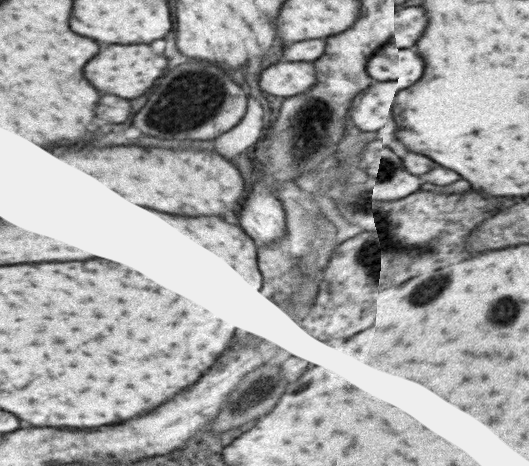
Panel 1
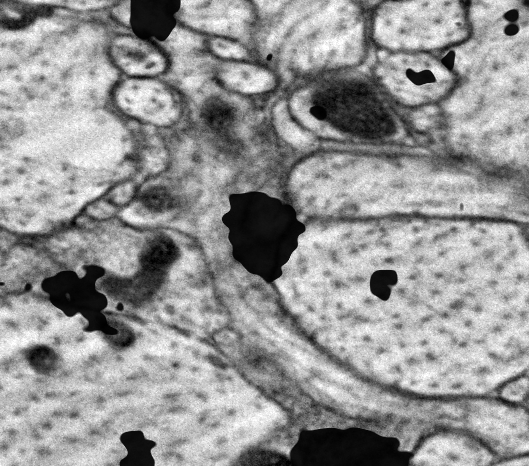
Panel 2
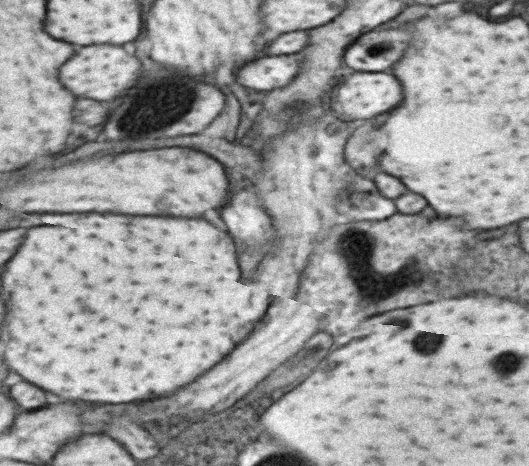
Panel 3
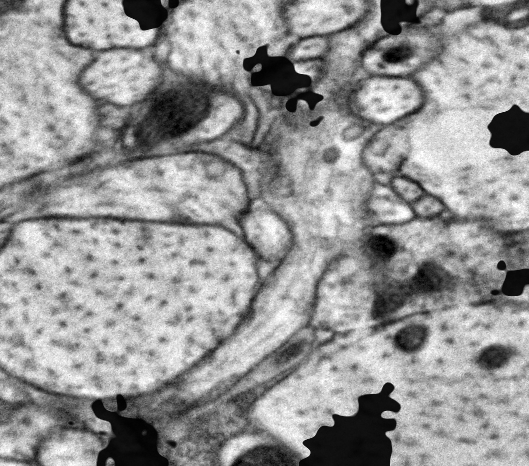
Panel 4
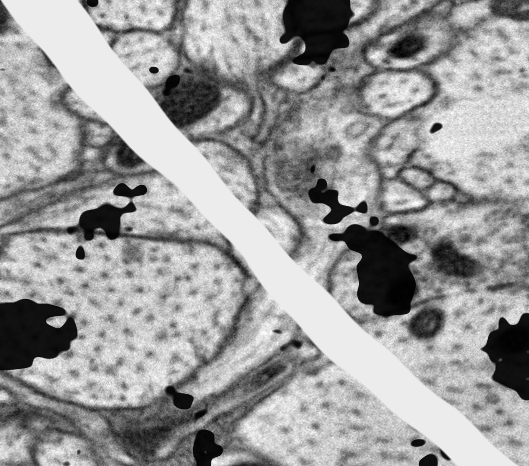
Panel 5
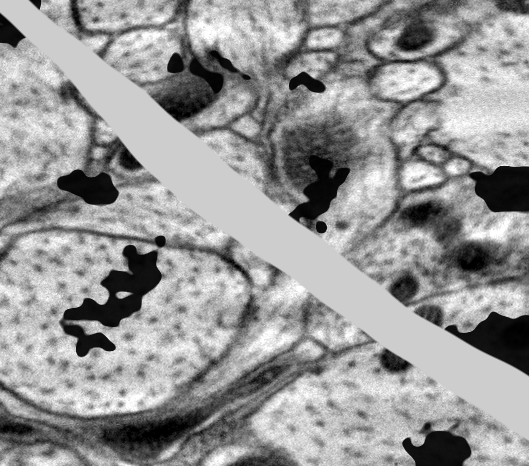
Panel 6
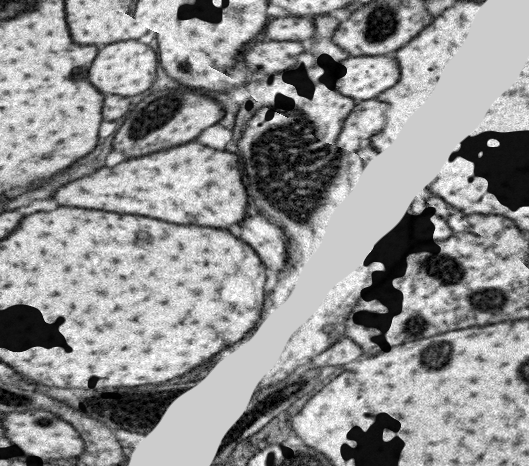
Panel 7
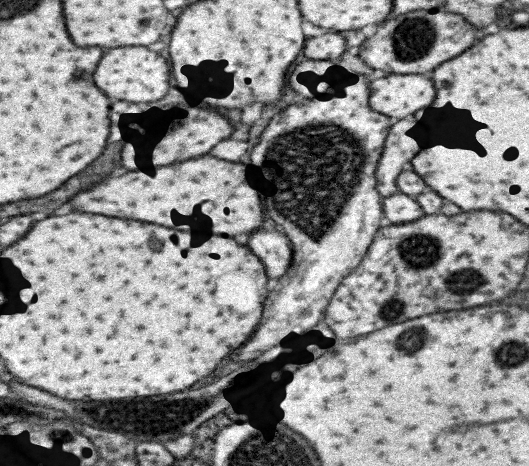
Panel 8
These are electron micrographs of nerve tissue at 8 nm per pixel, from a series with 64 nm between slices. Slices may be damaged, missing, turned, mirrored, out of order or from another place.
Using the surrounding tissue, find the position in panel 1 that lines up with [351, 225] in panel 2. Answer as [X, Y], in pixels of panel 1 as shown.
[186, 222]

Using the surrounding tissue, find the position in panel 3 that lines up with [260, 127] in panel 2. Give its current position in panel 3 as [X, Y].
[251, 122]

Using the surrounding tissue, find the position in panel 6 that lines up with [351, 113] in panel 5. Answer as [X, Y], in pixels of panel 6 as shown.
[361, 100]

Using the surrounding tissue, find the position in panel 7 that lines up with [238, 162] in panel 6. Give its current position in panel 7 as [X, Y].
[208, 174]

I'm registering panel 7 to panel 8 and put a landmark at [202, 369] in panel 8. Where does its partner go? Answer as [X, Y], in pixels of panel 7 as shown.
[196, 363]

